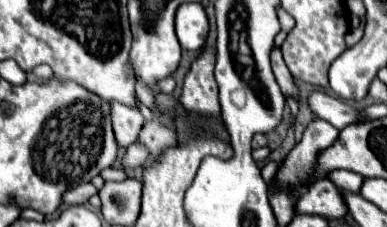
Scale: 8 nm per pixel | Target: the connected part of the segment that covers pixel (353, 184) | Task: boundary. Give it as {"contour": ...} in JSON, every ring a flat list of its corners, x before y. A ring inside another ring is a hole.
{"contour":[[336,169,336,171,330,171,328,173,328,179,332,179,340,189,346,189,346,191,354,191,354,193,358,193,358,189,360,189,360,181,362,181,362,177,358,175,358,173,350,173,350,171,340,171,340,169]]}

